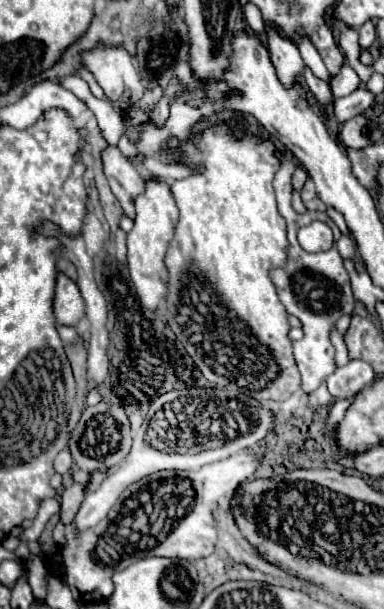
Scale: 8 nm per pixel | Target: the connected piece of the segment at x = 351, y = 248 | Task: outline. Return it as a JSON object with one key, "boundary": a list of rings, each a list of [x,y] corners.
{"boundary":[[[341,236],[339,242],[337,242],[337,250],[339,250],[339,254],[341,254],[345,260],[353,260],[357,272],[363,272],[363,270],[365,270],[363,262],[359,260],[359,254],[357,254],[357,250],[355,250],[355,244],[353,244],[351,236]]]}

